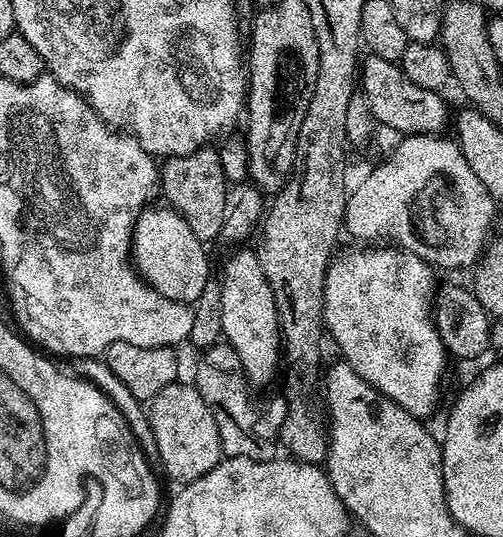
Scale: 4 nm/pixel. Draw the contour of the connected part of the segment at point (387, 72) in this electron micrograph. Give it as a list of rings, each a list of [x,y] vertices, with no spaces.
[[[367,55],[360,64],[360,92],[366,97],[375,121],[379,125],[387,124],[395,128],[398,134],[415,132],[441,133],[447,127],[446,104],[442,101],[441,91],[416,86],[412,78],[395,61],[385,60],[379,56]]]

